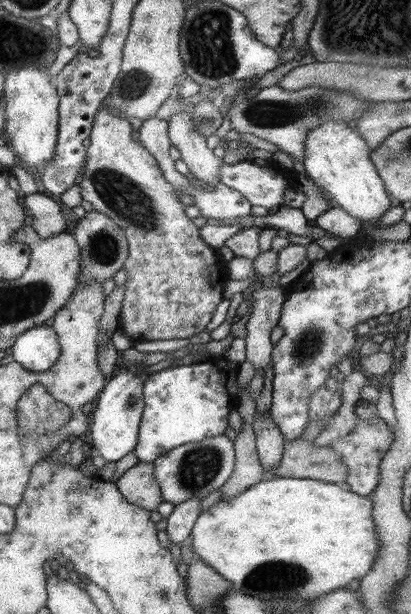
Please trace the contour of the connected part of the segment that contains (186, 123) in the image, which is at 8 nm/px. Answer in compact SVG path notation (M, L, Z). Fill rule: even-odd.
M194 107L175 113L168 122L168 135L171 146L176 146L181 153L181 160L187 165L197 180L208 184L209 188L220 182L220 168L225 164L223 157L217 157L213 149L207 147L203 137L207 131L195 130L191 113Z

